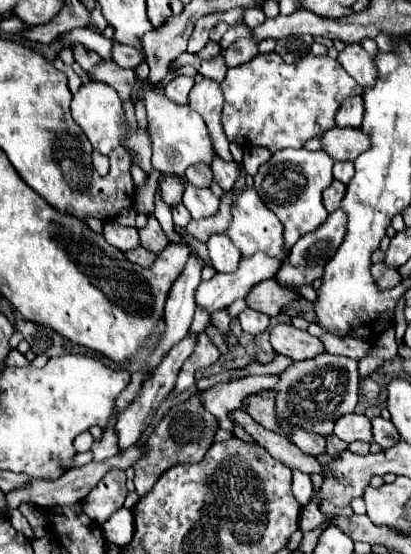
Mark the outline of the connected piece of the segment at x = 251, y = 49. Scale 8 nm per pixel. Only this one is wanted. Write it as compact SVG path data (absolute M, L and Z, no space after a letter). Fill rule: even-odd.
M237 39L227 49L221 49L221 55L223 55L227 67L237 67L241 63L251 61L255 55L259 55L259 51L257 51L257 43L255 41L251 41L251 39Z

